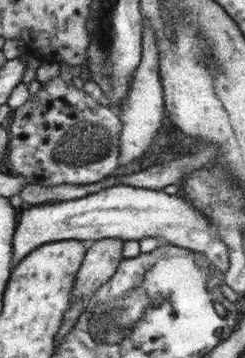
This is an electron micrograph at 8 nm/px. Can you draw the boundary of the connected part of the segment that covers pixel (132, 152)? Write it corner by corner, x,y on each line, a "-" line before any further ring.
143,22
143,57
135,76
132,77
132,88
128,90
128,96
124,99
117,110
120,118
120,158
119,168
129,164
131,160
139,158
147,146
151,144
159,124
161,124
161,112
163,112
163,87
159,75
160,56
159,46
156,45
155,29

